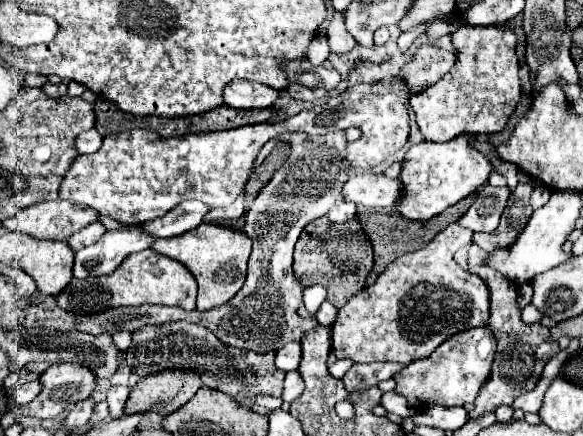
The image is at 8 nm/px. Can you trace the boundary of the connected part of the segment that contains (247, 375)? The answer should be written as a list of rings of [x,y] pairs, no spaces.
[[[178,320],[166,324],[152,324],[138,328],[132,334],[132,346],[126,352],[126,364],[138,376],[156,374],[162,370],[194,370],[204,386],[214,388],[242,402],[242,398],[256,398],[260,394],[280,396],[286,372],[274,366],[274,352],[258,354],[252,350],[238,350],[218,342],[218,336],[194,322]]]

